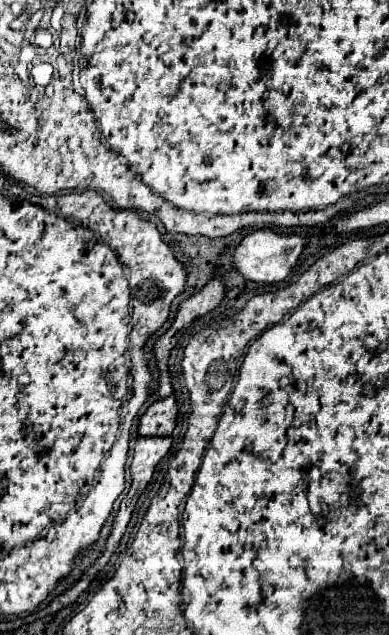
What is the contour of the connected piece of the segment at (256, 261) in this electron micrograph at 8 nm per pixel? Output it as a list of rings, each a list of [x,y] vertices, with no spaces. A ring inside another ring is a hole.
[[[259,229],[259,231],[247,235],[237,245],[237,249],[233,253],[233,265],[249,281],[279,283],[291,273],[291,269],[297,263],[303,247],[305,247],[305,241],[301,237],[297,237],[297,235],[285,237],[285,235],[277,235],[277,233],[269,231],[269,229]]]

